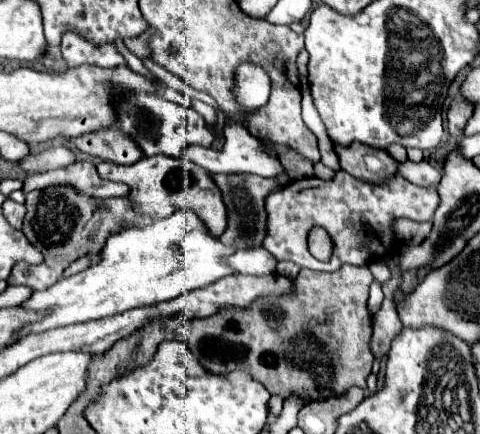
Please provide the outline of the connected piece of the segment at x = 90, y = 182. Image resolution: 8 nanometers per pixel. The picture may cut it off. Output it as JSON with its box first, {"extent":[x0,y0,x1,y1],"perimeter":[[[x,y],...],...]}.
{"extent":[24,162,128,198],"perimeter":[[[76,162],[72,166],[52,170],[52,172],[40,172],[30,174],[24,180],[24,192],[32,192],[38,188],[48,188],[56,184],[70,184],[78,188],[82,194],[92,198],[110,198],[110,196],[128,196],[126,184],[108,182],[98,176],[96,166],[92,162]]]}

